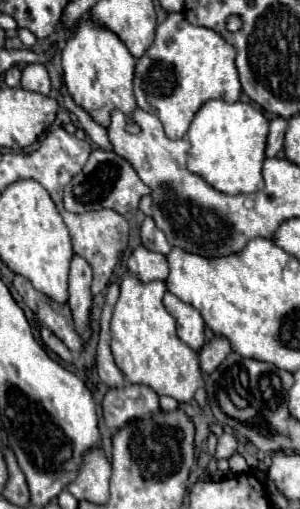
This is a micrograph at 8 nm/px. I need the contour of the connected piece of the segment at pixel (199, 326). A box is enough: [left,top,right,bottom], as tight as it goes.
[164,293,206,351]

